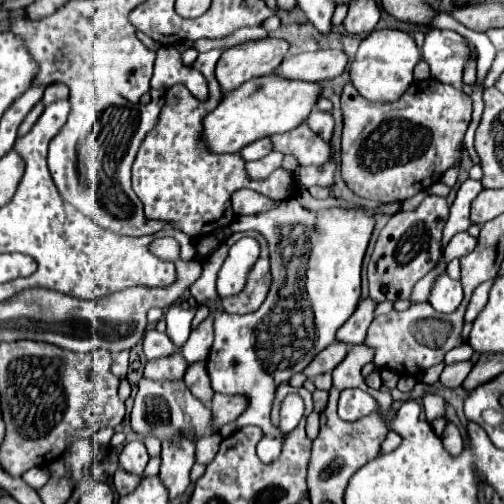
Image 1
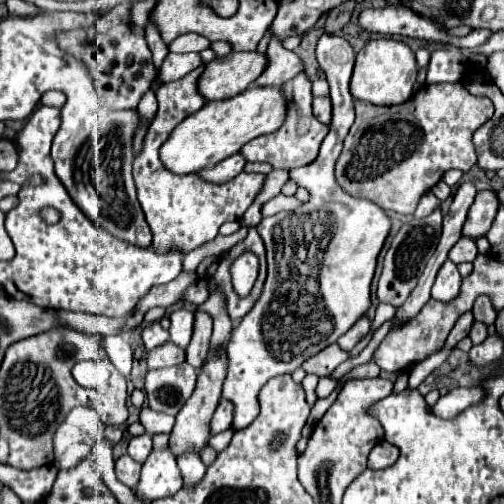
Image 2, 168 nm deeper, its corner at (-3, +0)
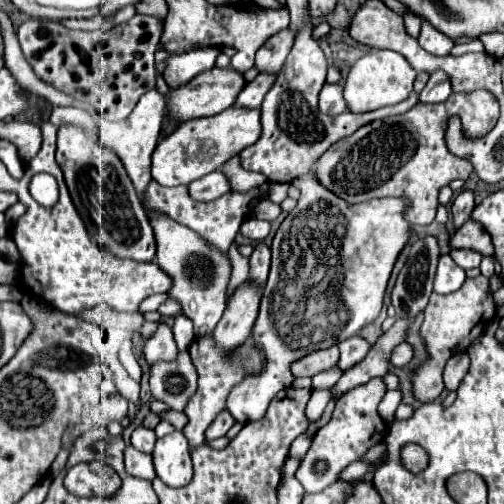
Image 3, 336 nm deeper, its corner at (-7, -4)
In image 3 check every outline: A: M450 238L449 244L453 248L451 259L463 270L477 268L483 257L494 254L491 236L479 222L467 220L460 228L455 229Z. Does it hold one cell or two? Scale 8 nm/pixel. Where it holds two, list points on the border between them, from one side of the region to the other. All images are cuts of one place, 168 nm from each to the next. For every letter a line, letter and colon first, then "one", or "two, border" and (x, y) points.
A: two, border (453, 249), (474, 249), (483, 256)

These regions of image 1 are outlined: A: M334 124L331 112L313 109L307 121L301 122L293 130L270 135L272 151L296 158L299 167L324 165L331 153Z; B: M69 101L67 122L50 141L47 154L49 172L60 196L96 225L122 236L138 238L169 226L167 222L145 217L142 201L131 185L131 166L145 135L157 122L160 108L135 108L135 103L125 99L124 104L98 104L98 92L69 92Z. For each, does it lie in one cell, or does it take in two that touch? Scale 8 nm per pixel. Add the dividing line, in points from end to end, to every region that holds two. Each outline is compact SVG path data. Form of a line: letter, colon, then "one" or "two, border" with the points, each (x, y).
A: two, border (307, 121), (309, 127), (329, 143)
B: one

